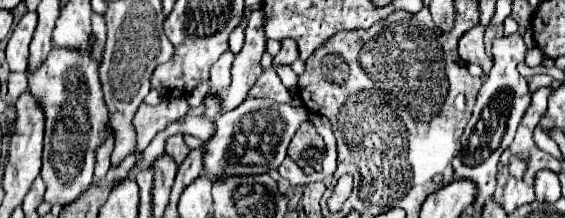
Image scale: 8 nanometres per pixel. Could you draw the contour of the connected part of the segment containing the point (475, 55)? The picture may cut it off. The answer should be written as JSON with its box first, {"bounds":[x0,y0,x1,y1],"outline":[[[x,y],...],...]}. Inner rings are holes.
{"bounds":[459,25,491,73],"outline":[[[475,25],[469,33],[465,33],[459,39],[459,55],[467,61],[467,63],[477,63],[483,67],[485,73],[489,73],[491,69],[491,59],[487,57],[485,45],[483,45],[483,35],[485,35],[485,25]]]}

